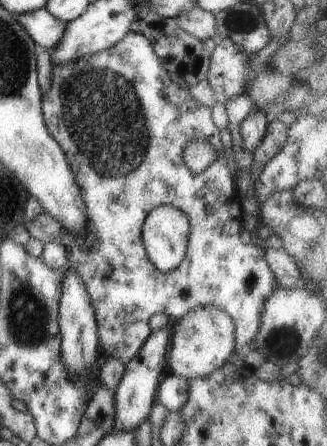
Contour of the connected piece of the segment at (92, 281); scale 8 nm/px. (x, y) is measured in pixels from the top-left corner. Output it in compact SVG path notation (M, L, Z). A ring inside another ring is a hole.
M129 31L120 39L115 45L112 45L108 49L102 49L100 52L95 52L94 55L84 55L79 59L72 62L67 62L60 65L54 65L51 70L51 88L48 92L42 95L41 99L41 111L47 128L48 134L59 144L59 147L65 152L65 157L72 171L74 180L80 189L83 203L85 204L85 212L87 216L87 228L91 231L93 236L93 242L96 245L92 245L89 252L84 252L78 242L72 242L71 236L65 231L64 227L57 222L53 216L48 213L37 214L32 220L25 220L21 218L21 223L28 231L30 239L36 239L40 242L47 243L48 241L59 242L66 249L67 262L72 270L75 271L76 276L80 277L80 280L86 287L88 298L90 299L94 314L96 317L97 337L99 350L102 357L112 357L120 360L126 364L142 346L142 343L146 340L146 336L149 332L147 326L147 320L156 313L164 313L170 320L179 319L182 315L190 312L196 307L213 306L223 310L234 323L235 330L233 332L235 341L234 352L238 353L238 356L242 359L245 354L255 350L255 344L252 343L252 337L255 335L256 329L259 325L259 314L263 309L263 304L266 299L269 298L270 293L278 286L277 280L274 278L268 263L265 261L265 250L252 243L244 245L238 239L238 232L241 228L238 228L238 222L232 222L232 220L241 220L244 215L241 208L242 199L237 194L236 188L232 184L231 170L227 165L227 160L223 155L224 148L220 143L219 128L216 127L210 119L211 110L206 105L198 102L192 93L189 93L186 89L180 88L175 82L170 80L167 72L163 69L163 66L159 63L158 57L154 54L152 46L148 39L139 33ZM201 138L207 140L210 146L214 147L215 159L200 172L193 173L182 160L182 149L186 146L189 140ZM158 205L170 205L180 212L184 213L184 216L189 222L190 233L190 268L194 270L196 266L196 278L178 278L180 274L174 274L174 272L168 272L162 274L152 261L148 258L144 245L141 241L141 226L146 215L152 208L156 208Z

